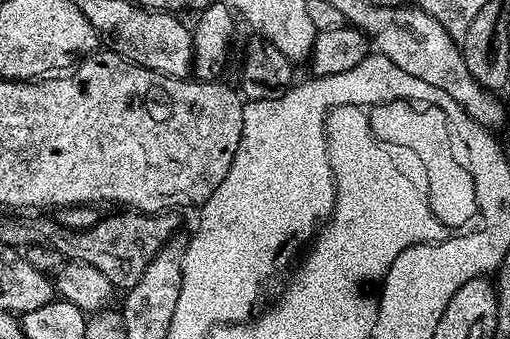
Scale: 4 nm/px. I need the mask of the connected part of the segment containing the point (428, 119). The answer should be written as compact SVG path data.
M392 100L386 104L372 105L368 113L371 134L375 134L375 138L383 147L402 147L416 153L422 167L419 171L420 179L425 179L425 201L431 206L431 214L439 218L445 229L461 228L472 216L474 219L478 215L475 182L468 167L459 159L458 149L449 136L447 118L443 110L432 106L418 106L413 102Z

